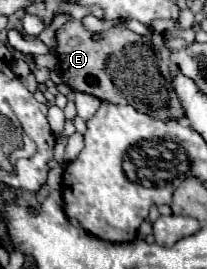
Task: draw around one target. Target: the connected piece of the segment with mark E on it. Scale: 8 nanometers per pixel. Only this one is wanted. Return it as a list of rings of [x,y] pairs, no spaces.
[[[70,19],[56,31],[58,73],[72,91],[98,97],[104,103],[132,105],[138,113],[146,113],[160,121],[182,119],[184,109],[172,87],[172,71],[168,55],[158,51],[146,35],[130,29],[110,27],[104,31],[88,31],[82,21]]]

